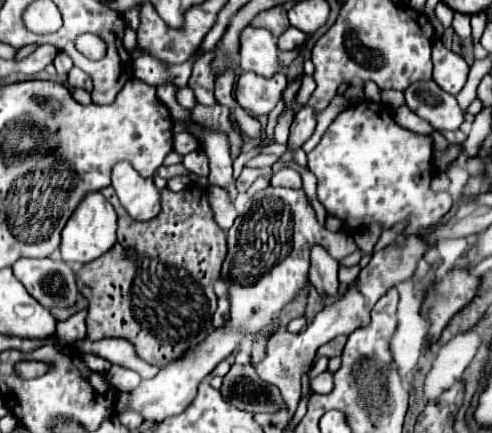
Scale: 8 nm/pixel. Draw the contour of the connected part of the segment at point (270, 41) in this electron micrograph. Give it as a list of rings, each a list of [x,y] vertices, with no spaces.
[[[246,26],[240,32],[240,70],[256,72],[260,76],[274,76],[278,68],[276,38],[264,28]]]

